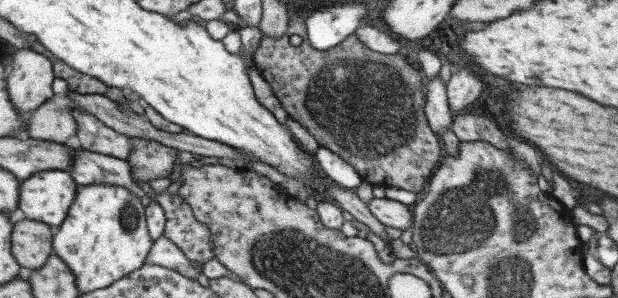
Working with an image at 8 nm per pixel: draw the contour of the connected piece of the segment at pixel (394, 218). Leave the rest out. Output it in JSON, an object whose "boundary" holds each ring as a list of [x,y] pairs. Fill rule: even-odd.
{"boundary":[[[372,197],[367,202],[367,207],[370,214],[383,225],[398,228],[401,231],[411,226],[412,215],[410,215],[410,210],[405,204],[386,197]]]}

